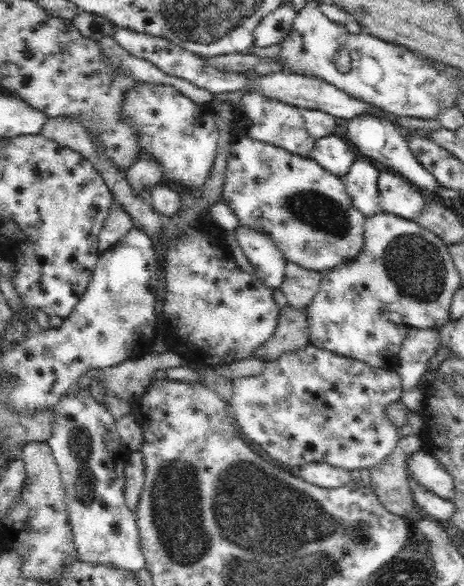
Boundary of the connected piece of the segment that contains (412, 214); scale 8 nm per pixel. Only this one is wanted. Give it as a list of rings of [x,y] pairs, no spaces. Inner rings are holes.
[[[379,173],[378,187],[382,210],[409,220],[416,221],[429,201],[421,189],[398,173]]]

